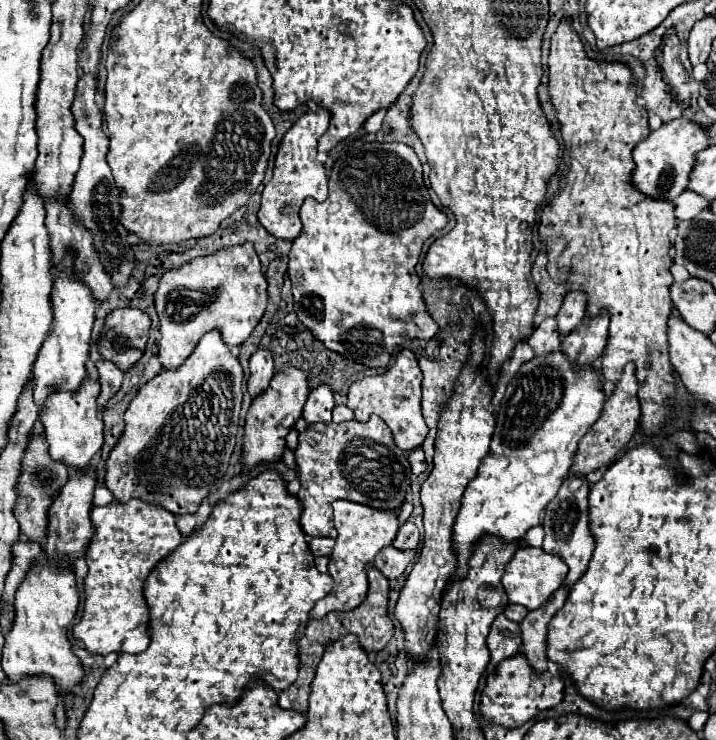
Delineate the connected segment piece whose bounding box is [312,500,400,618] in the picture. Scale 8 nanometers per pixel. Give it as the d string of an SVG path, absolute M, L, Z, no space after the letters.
M336 500L334 504L334 526L338 530L334 552L330 554L328 572L334 578L334 590L316 602L312 608L312 618L322 618L332 610L348 612L356 606L360 606L368 594L368 578L366 578L366 566L374 560L374 556L384 548L390 546L398 534L400 522L396 510L376 510L358 502L348 500Z

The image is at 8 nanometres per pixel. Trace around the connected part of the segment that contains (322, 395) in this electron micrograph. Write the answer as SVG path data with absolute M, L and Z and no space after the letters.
M320 384L314 388L306 400L302 416L308 424L316 422L330 422L332 420L332 408L334 408L334 392L330 386Z

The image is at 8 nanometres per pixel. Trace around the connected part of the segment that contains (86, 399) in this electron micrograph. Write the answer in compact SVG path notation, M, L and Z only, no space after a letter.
M88 376L84 380L84 386L80 386L80 390L76 390L74 394L56 392L44 404L42 424L46 428L44 438L50 444L48 452L52 460L66 464L72 472L90 472L90 460L98 454L98 450L104 444L104 438L102 438L104 424L98 418L98 406L96 406L98 390L100 390L98 380Z

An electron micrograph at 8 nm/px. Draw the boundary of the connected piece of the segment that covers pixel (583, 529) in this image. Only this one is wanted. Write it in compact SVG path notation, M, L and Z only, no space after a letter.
M569 476L564 480L556 498L546 506L546 516L544 516L544 522L542 522L546 536L544 536L542 548L548 554L560 556L568 564L570 572L564 580L564 586L572 586L586 572L586 566L588 566L588 562L592 558L592 552L594 552L594 546L596 546L596 540L590 532L588 490L590 490L590 484L584 477Z

